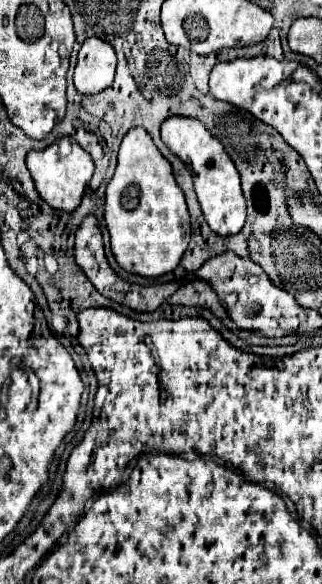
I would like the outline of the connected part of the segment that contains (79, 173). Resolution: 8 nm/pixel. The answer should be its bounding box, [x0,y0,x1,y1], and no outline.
[26,144,94,212]

